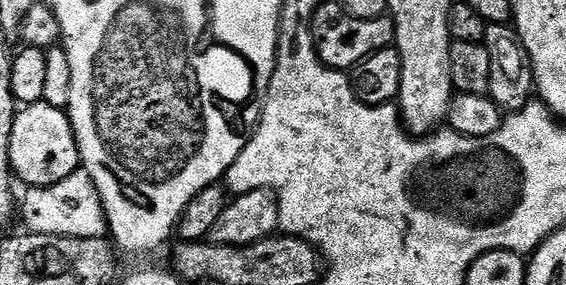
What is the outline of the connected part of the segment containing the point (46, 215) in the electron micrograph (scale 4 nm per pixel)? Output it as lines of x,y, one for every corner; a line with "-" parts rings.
85,171
69,174
69,178
48,188
27,188
24,193
21,196
21,220
23,216
28,233
93,238
102,237
107,232
107,216
103,213
97,186

